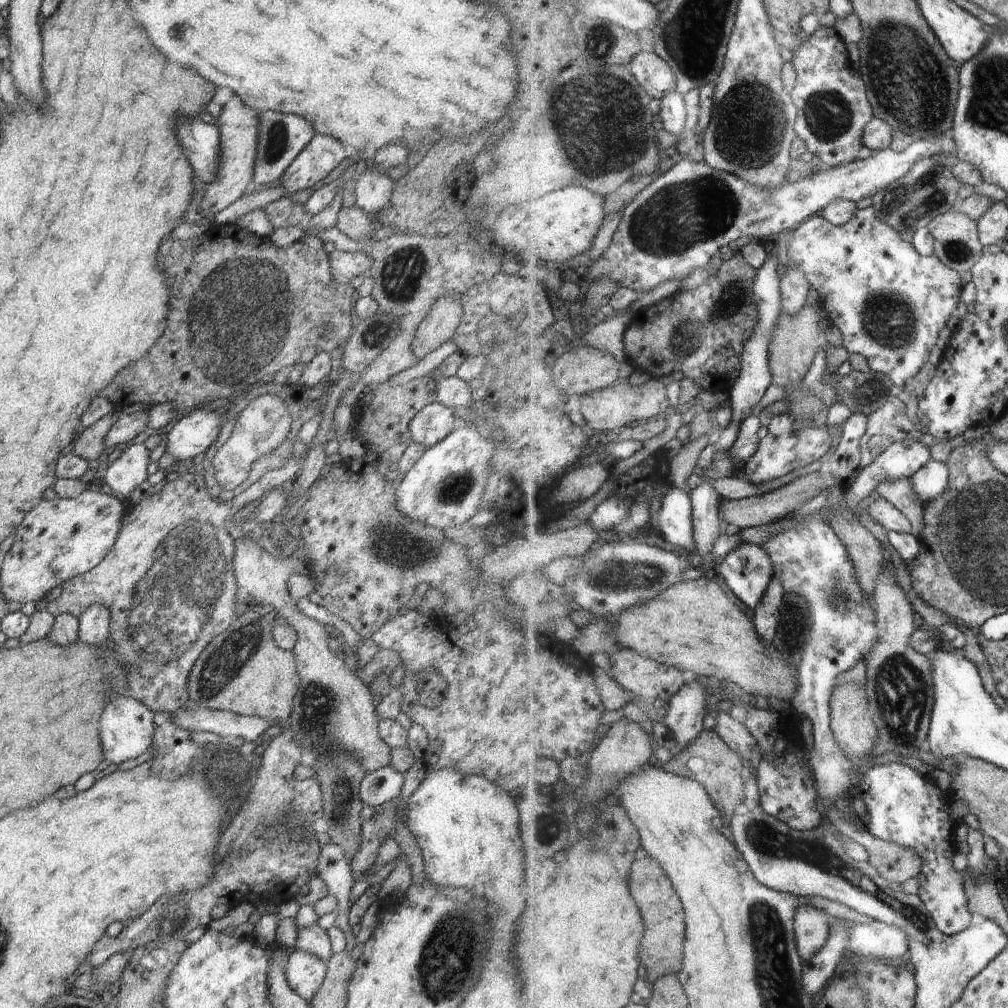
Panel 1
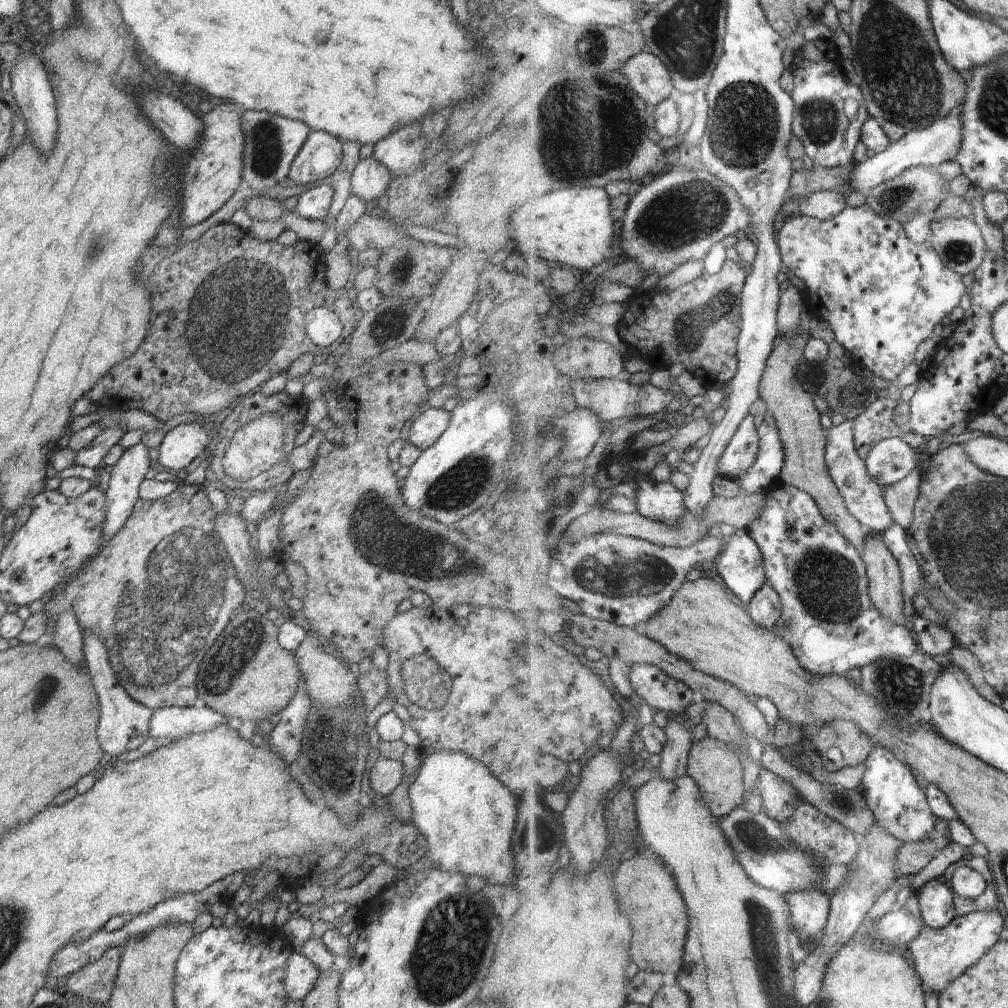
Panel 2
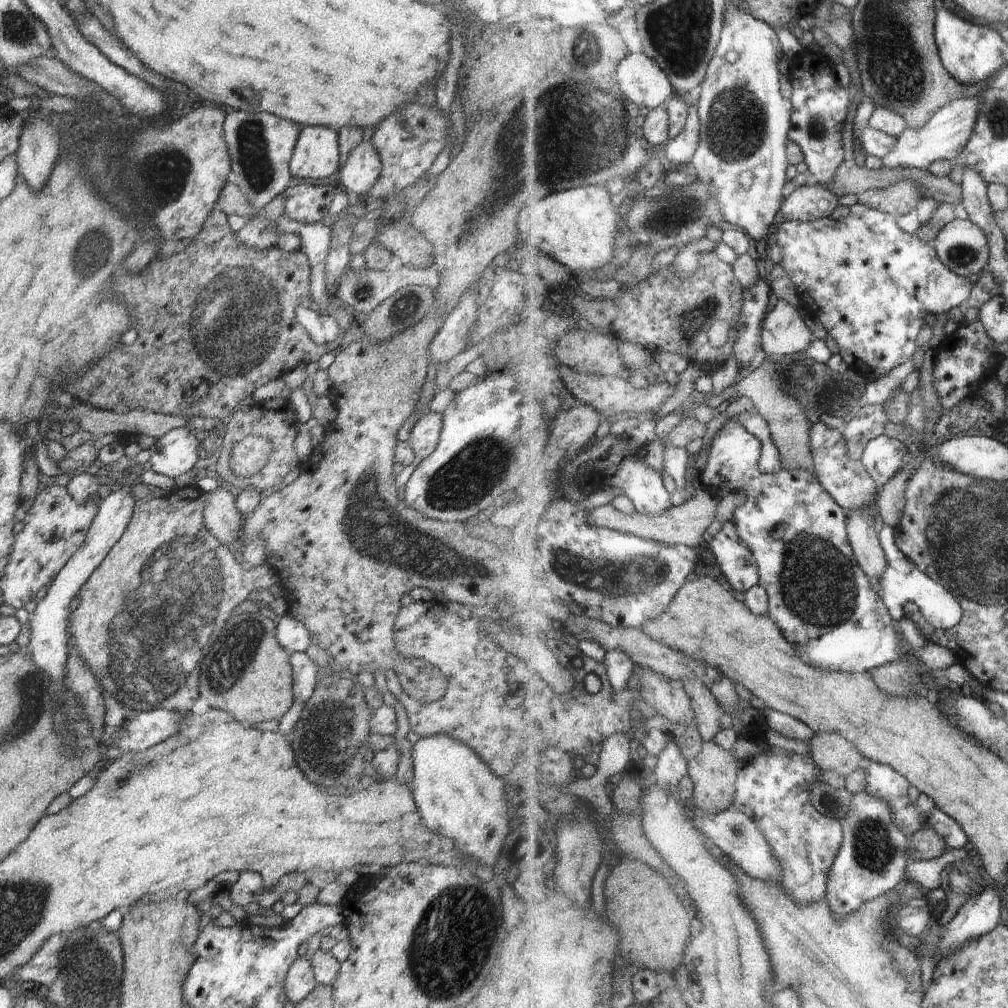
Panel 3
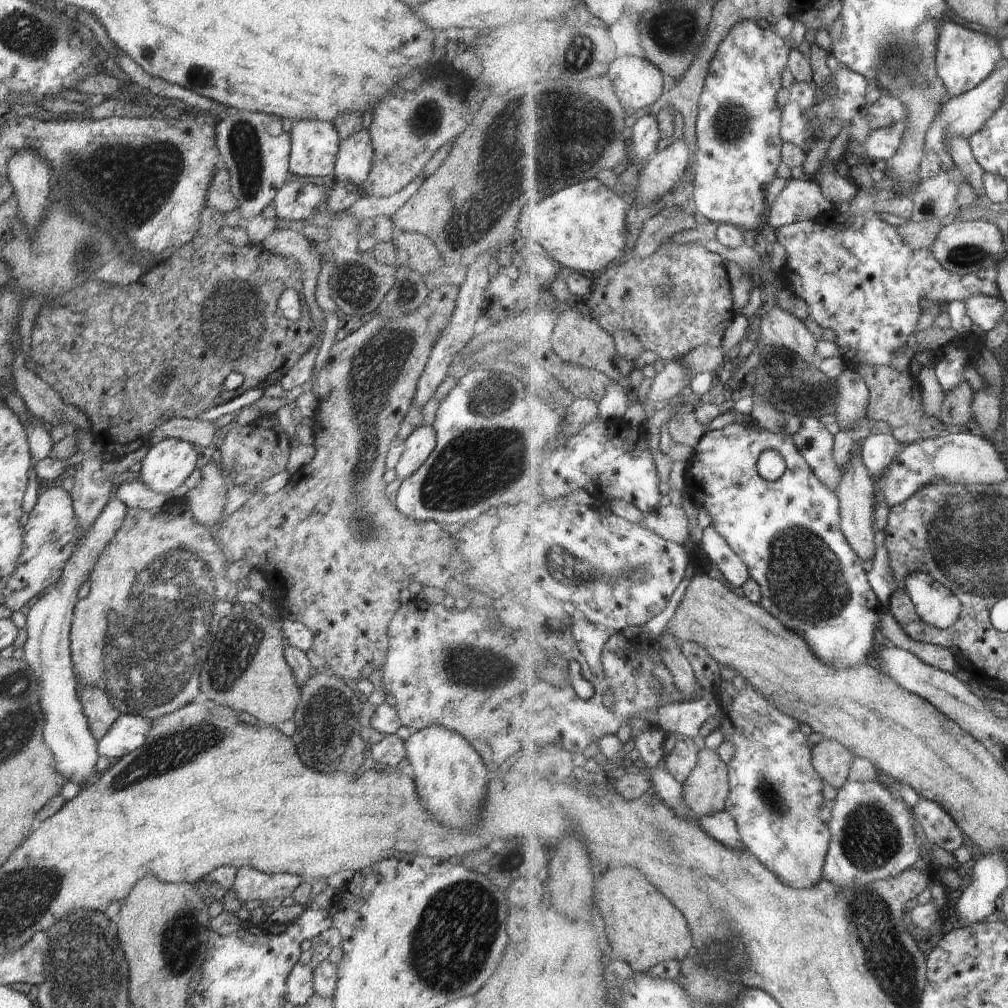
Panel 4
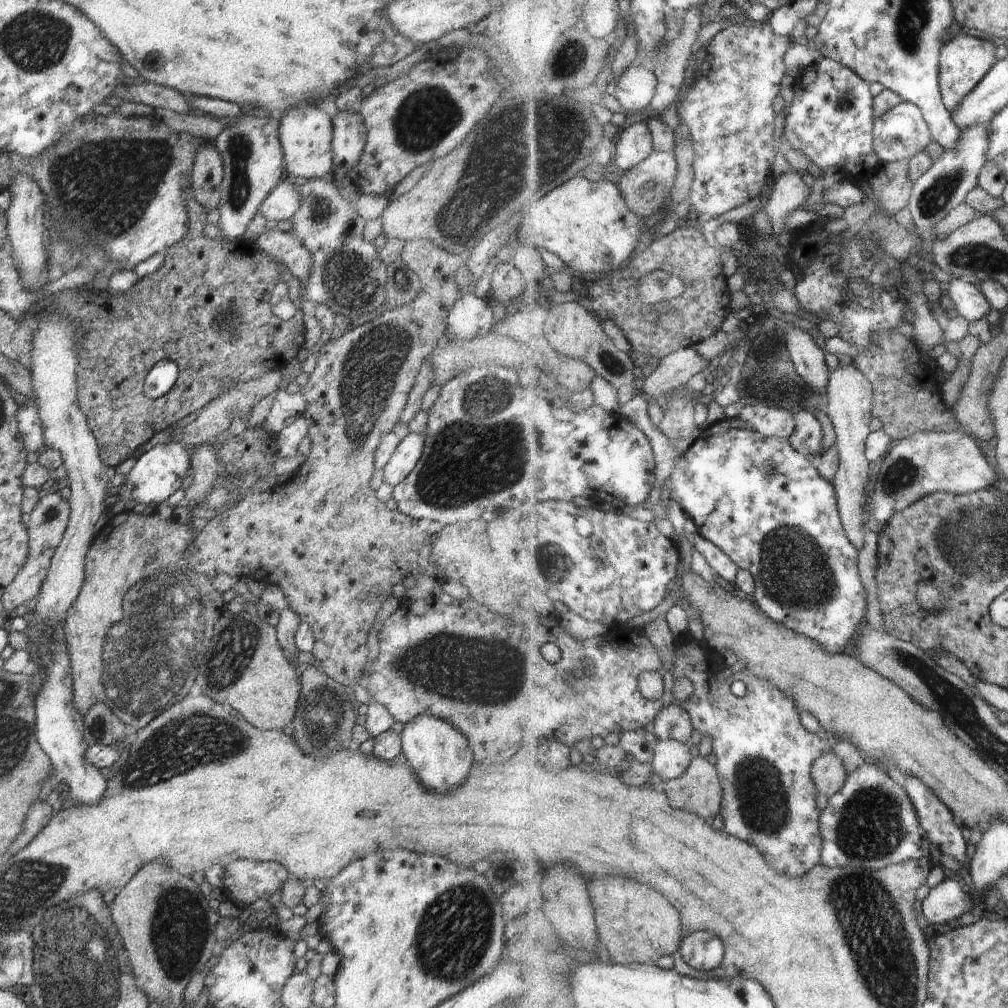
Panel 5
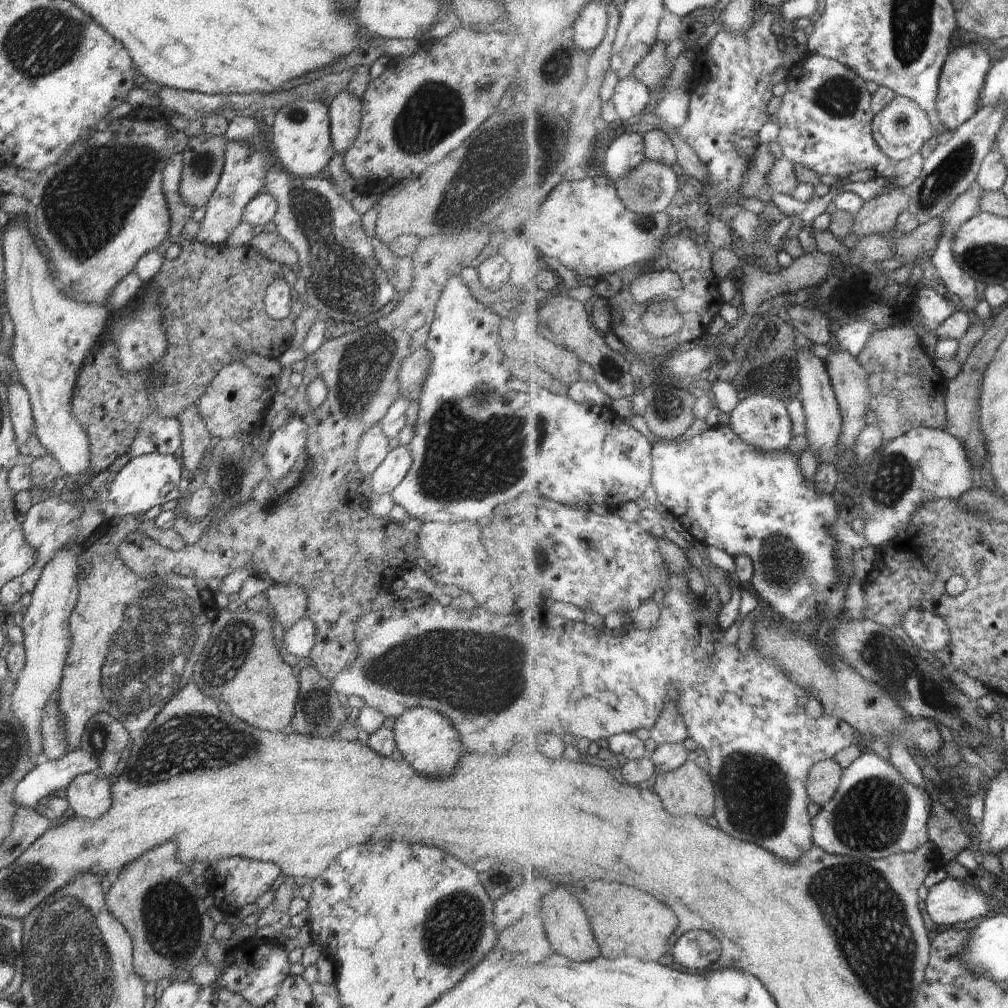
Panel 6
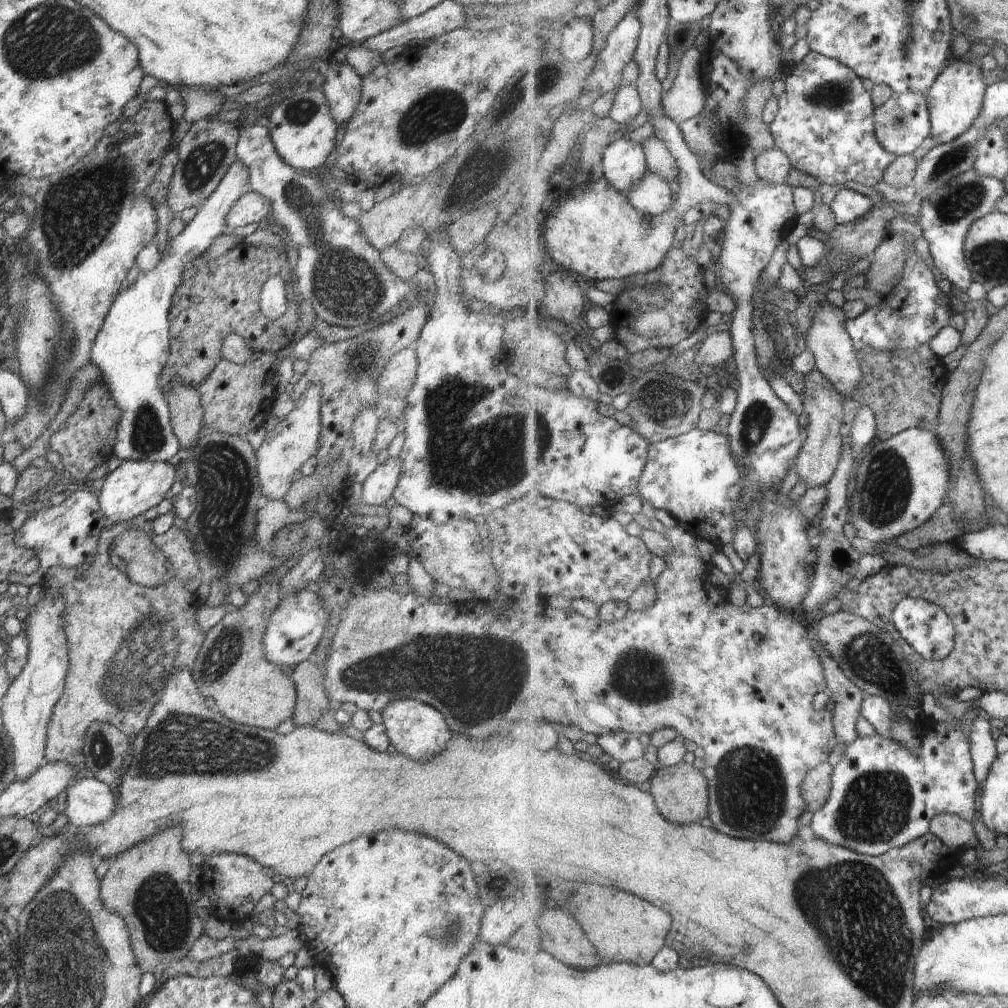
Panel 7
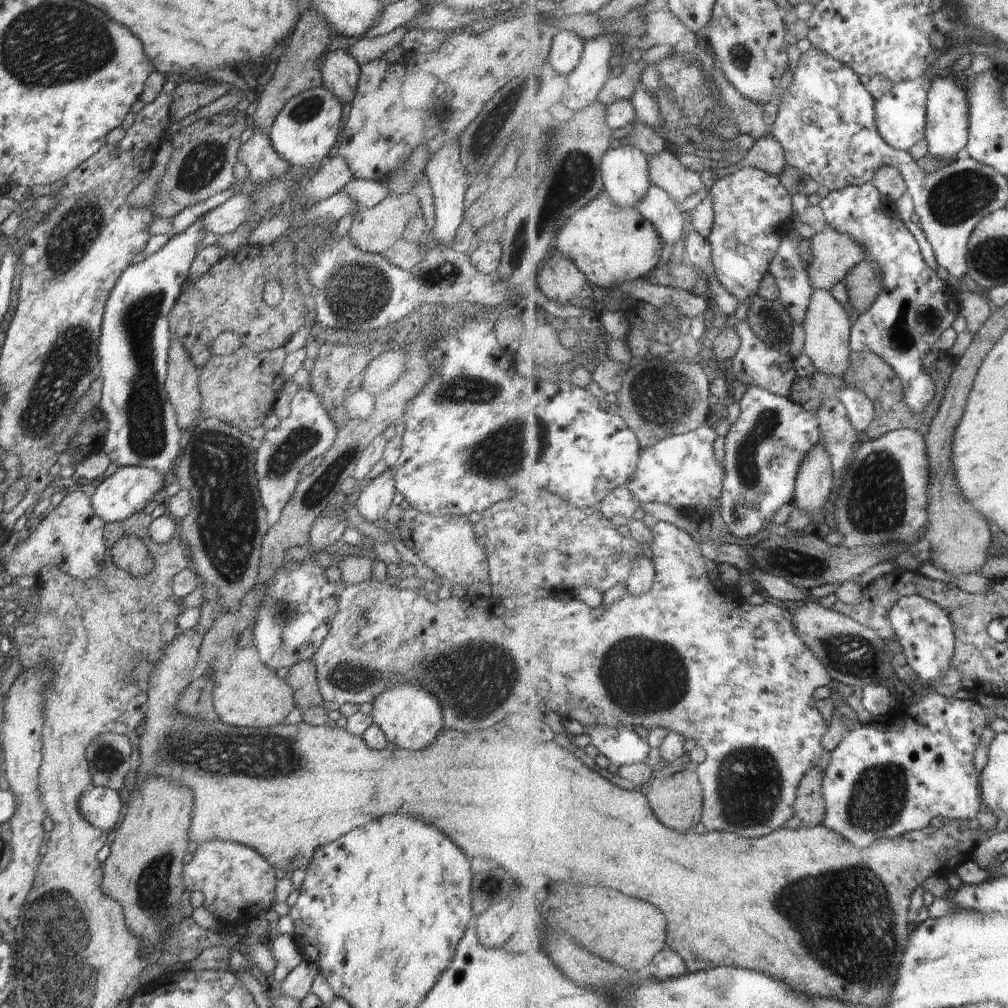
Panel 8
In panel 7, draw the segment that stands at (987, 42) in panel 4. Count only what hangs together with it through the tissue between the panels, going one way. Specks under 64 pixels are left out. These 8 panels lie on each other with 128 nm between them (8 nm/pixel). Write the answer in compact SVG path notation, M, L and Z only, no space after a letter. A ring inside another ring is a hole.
M952 61L949 68L928 90L926 96L931 108L933 136L938 140L939 145L950 144L950 142L960 139L960 136L964 136L976 124L976 120L979 120L988 91L983 71L974 62Z

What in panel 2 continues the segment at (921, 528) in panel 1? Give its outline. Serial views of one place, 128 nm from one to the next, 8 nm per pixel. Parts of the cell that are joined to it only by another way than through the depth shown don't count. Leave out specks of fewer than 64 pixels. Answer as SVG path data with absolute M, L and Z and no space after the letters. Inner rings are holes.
M926 444L921 452L918 468L914 468L899 485L885 488L888 508L892 510L892 516L894 516L897 525L902 526L905 530L909 530L914 523L914 510L920 500L922 480L925 476L924 462L931 458L932 455Z

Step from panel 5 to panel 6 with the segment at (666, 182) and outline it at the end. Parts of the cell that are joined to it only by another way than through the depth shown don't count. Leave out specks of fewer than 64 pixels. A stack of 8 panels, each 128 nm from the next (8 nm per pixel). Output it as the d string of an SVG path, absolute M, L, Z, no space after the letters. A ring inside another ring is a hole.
M647 160L617 185L628 208L649 216L671 209L683 181L672 166Z

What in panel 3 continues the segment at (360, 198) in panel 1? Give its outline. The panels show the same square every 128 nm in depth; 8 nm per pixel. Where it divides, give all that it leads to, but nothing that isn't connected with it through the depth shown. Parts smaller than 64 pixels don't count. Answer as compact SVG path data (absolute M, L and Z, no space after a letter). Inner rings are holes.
M362 142L356 146L338 170L340 185L348 193L355 193L369 200L372 186L380 176L380 160L371 142Z

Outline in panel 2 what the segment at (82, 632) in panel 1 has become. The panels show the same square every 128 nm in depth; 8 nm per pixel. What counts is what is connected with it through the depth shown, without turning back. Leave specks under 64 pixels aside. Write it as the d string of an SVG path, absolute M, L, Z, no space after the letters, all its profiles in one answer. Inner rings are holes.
M83 634L83 642L86 665L90 672L90 682L92 682L99 699L101 711L97 728L97 740L104 752L112 755L112 757L118 757L120 752L138 748L142 746L143 742L146 742L146 736L148 736L146 732L148 732L152 711L136 702L136 700L132 700L124 692L124 688L118 684L118 680L116 680L116 676L114 676L114 672L108 664L106 646L104 646L102 638L98 634Z

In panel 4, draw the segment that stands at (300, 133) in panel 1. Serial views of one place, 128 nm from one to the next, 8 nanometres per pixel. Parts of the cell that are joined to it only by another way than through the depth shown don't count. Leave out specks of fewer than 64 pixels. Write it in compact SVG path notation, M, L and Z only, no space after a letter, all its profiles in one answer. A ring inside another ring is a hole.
M229 111L217 118L216 148L228 169L230 194L236 200L236 211L242 220L261 215L274 200L278 188L289 179L292 120L258 111Z

